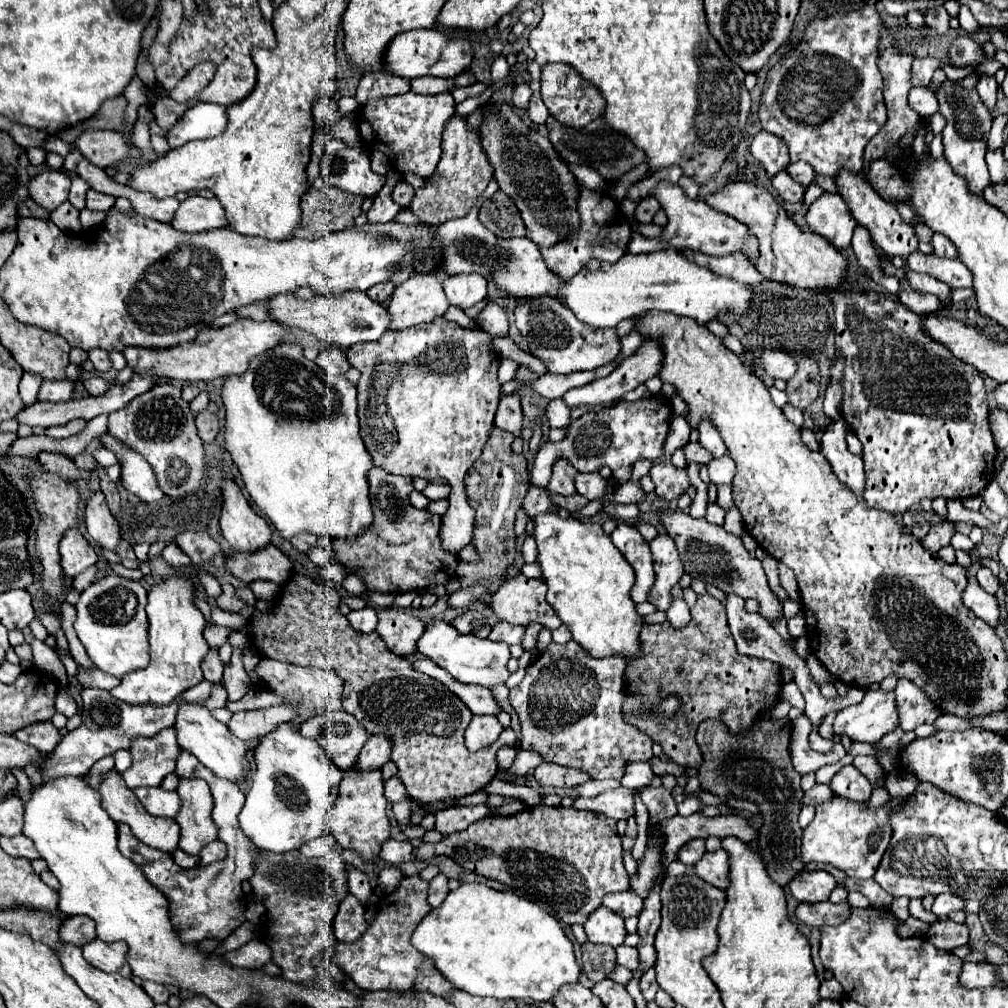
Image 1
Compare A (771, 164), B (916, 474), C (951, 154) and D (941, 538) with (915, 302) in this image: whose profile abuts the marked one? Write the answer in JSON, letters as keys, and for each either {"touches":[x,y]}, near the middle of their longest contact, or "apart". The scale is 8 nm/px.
{"A":"apart","B":{"touches":[908,308]},"C":"apart","D":"apart"}

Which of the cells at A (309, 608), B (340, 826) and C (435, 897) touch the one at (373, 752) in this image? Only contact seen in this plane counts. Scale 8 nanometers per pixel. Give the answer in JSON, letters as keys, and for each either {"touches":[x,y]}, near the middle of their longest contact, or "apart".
{"A":{"touches":[388,741]},"B":{"touches":[361,773]},"C":"apart"}

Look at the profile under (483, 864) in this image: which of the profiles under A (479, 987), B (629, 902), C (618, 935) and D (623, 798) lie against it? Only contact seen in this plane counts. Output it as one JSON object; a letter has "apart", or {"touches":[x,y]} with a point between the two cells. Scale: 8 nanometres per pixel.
{"A":{"touches":[536,903]},"B":{"touches":[613,892]},"C":{"touches":[591,913]},"D":{"touches":[587,810]}}

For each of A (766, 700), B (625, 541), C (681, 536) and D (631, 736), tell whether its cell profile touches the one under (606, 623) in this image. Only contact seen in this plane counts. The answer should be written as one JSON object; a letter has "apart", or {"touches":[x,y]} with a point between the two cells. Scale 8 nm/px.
{"A":{"touches":[641,645]},"B":{"touches":[629,564]},"C":"apart","D":{"touches":[597,657]}}

